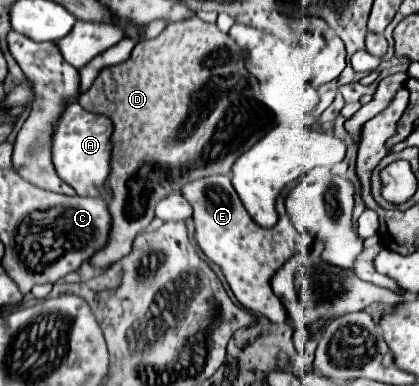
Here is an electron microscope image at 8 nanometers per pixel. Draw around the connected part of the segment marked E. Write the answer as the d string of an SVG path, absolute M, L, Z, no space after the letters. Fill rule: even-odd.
M207 176L189 182L183 186L183 196L193 206L195 238L201 250L211 262L221 266L241 306L245 306L249 312L267 316L271 322L285 322L287 314L279 298L273 294L269 282L273 274L279 270L279 266L285 264L285 260L297 252L299 230L293 228L287 212L279 212L279 222L273 228L261 228L247 214L243 202L231 186L229 176Z

